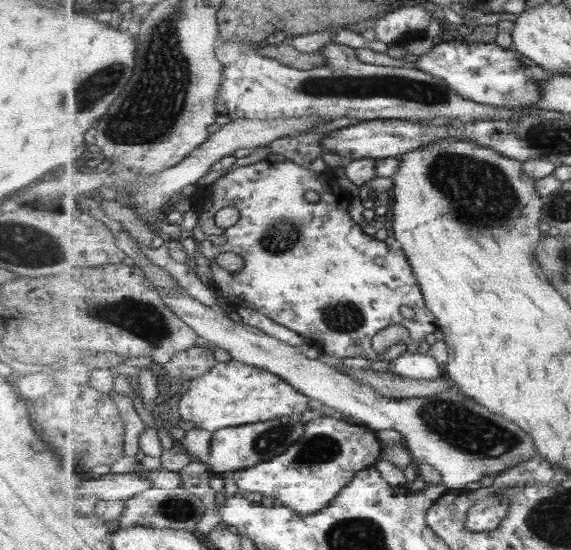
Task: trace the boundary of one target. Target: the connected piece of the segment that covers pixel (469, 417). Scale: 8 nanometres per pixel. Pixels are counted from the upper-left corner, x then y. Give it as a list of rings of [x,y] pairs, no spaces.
[[[158,288],[158,291],[165,303],[190,324],[200,337],[225,349],[232,359],[281,376],[304,395],[346,416],[356,417],[372,430],[400,431],[404,446],[411,452],[416,465],[432,465],[442,475],[442,482],[449,490],[464,489],[468,483],[480,482],[486,476],[492,475],[495,478],[527,459],[531,461],[538,456],[534,440],[525,429],[458,390],[423,398],[390,399],[353,376],[329,367],[318,358],[309,359],[302,355],[299,347],[268,335],[223,309],[214,309],[192,298],[184,289],[170,292],[166,288]]]

